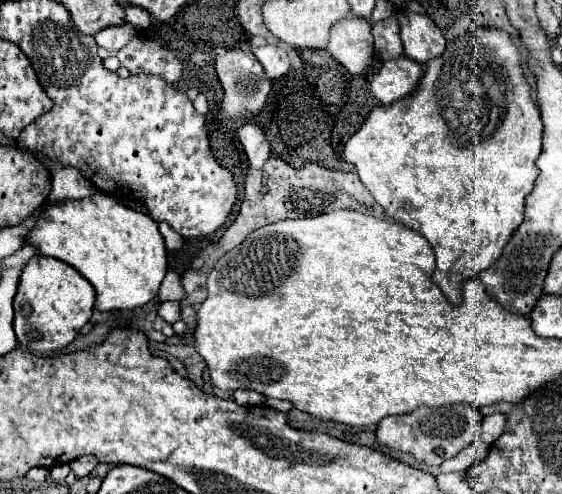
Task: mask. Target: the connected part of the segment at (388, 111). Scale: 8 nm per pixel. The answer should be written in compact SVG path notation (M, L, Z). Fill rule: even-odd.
M483 27L469 37L457 39L457 43L453 43L453 39L447 41L445 53L425 63L425 73L419 79L419 85L411 95L407 95L391 105L373 107L371 113L367 115L367 119L363 121L363 125L345 143L343 157L347 163L351 163L355 167L361 183L371 191L373 199L389 213L389 217L419 231L431 243L431 247L435 251L435 261L437 261L437 267L435 267L437 271L433 273L433 281L453 305L459 305L461 303L461 281L467 277L475 277L483 269L491 267L491 263L495 263L499 259L499 255L501 255L507 239L515 231L515 227L519 227L519 223L525 217L525 213L523 213L525 197L533 191L533 185L535 185L535 179L539 173L535 159L541 153L541 137L543 137L543 121L541 121L537 103L531 99L531 85L527 83L527 77L525 77L525 71L521 65L519 47L513 43L511 35L505 29Z

